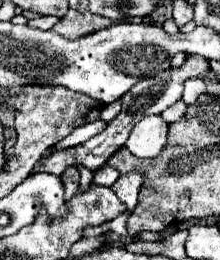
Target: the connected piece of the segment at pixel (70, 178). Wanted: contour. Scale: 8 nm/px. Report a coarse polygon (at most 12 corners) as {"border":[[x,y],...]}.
{"border":[[66,167],[62,173],[64,195],[74,195],[80,181],[76,167]]}

